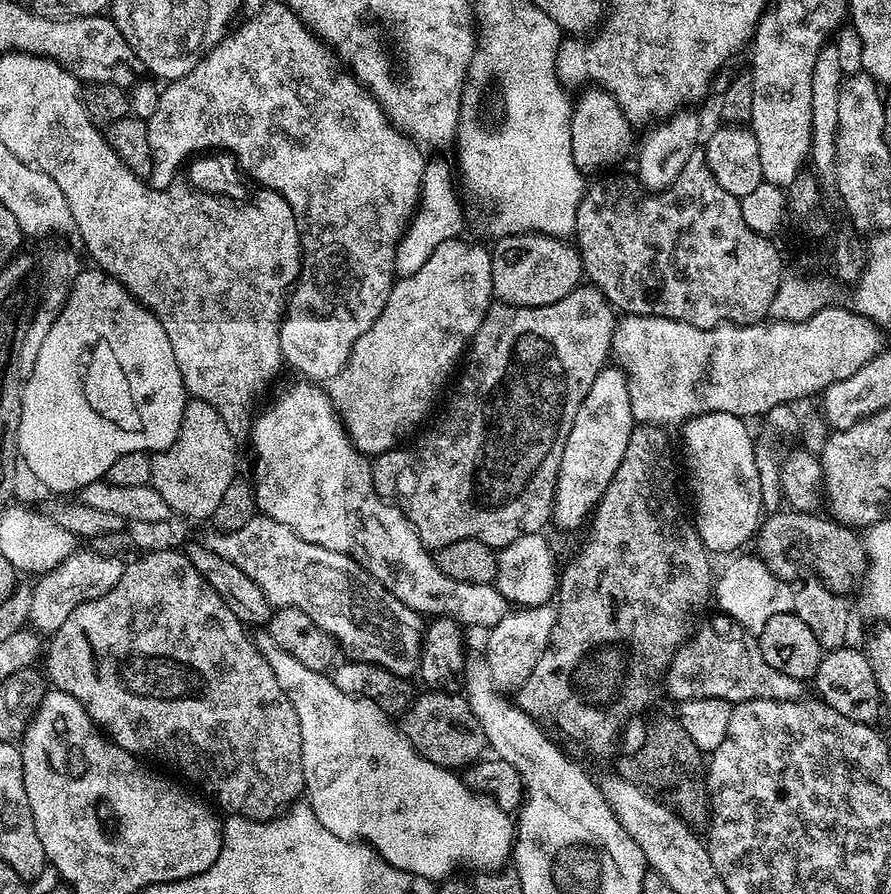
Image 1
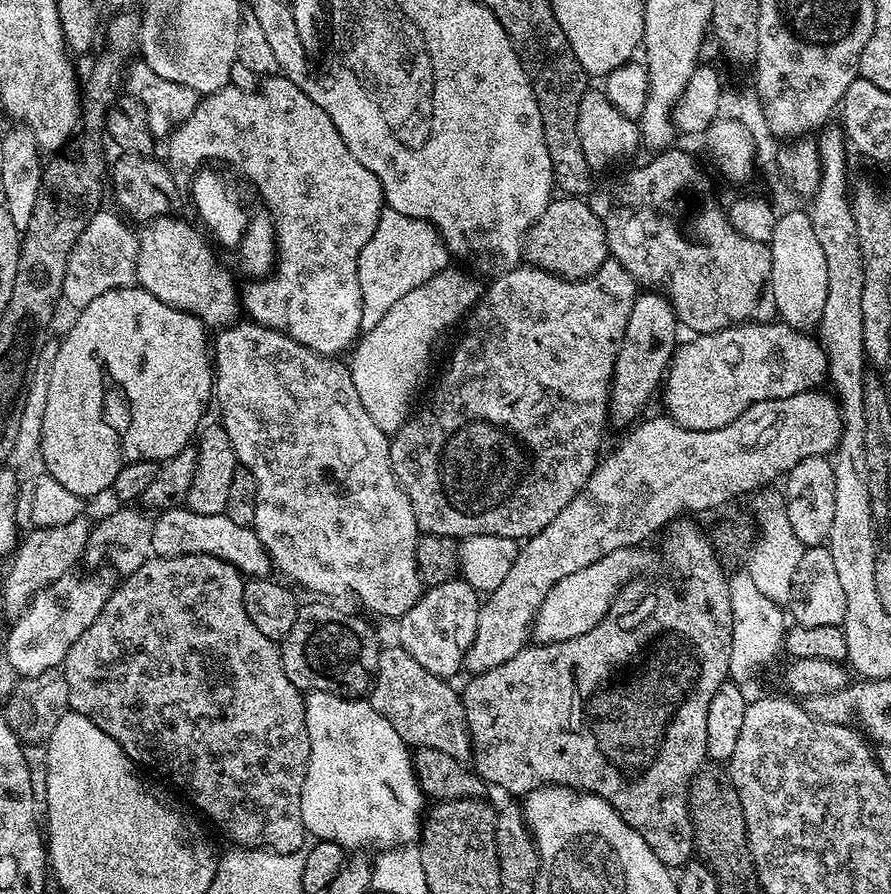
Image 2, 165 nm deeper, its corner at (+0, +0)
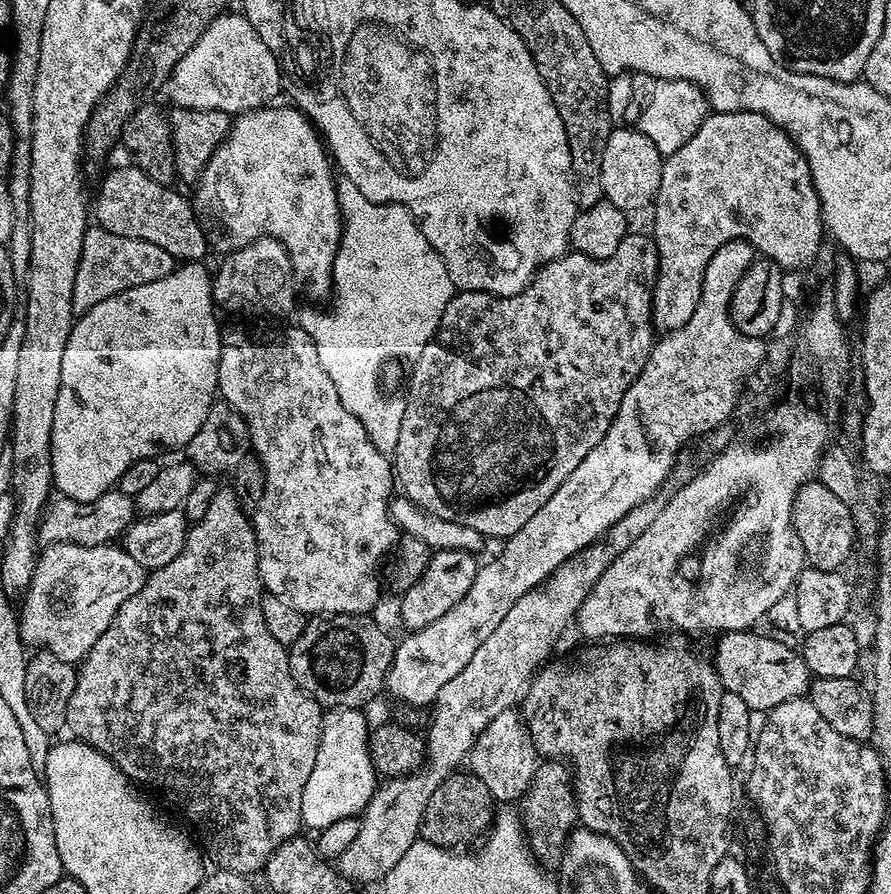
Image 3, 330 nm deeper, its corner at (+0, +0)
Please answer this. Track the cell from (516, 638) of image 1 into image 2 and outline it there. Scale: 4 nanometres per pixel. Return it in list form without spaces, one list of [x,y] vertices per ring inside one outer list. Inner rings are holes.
[[[644,546],[619,548],[598,558],[598,562],[590,562],[590,566],[574,574],[566,574],[566,578],[562,578],[546,594],[542,606],[536,612],[531,631],[535,643],[557,644],[594,630],[594,626],[598,626],[598,622],[602,622],[613,611],[612,603],[615,602],[620,587],[631,576],[636,576],[651,566],[652,560],[646,549]]]

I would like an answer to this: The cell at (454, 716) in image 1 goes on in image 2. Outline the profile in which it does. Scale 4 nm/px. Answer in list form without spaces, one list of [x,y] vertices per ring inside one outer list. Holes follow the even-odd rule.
[[[653,599],[648,604],[638,605],[633,612],[616,615],[605,616],[602,622],[598,622],[598,626],[594,626],[594,630],[578,638],[570,638],[557,644],[525,646],[514,658],[510,658],[510,662],[502,662],[502,666],[477,672],[471,677],[472,681],[462,688],[462,699],[468,732],[472,736],[474,768],[489,785],[497,784],[498,787],[513,792],[516,798],[523,797],[536,788],[543,788],[546,784],[562,784],[565,788],[593,792],[596,796],[603,797],[614,806],[627,824],[642,834],[642,838],[652,847],[654,854],[658,854],[661,862],[676,870],[693,859],[694,849],[697,847],[696,830],[690,811],[690,793],[692,779],[701,769],[696,765],[696,760],[676,760],[676,756],[688,756],[688,752],[660,752],[660,744],[684,744],[684,740],[676,740],[676,736],[696,736],[696,732],[688,732],[688,728],[684,728],[684,732],[664,732],[664,728],[660,728],[660,604],[658,601]]]

